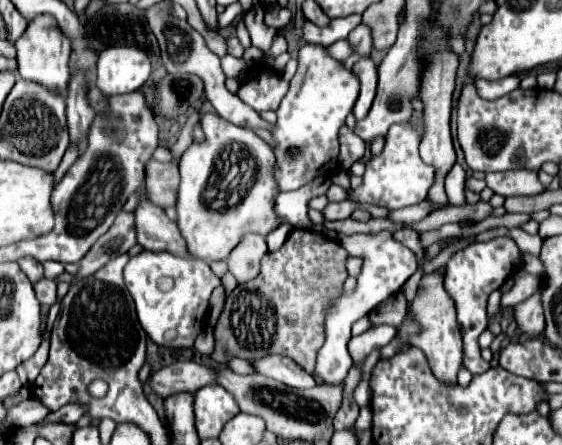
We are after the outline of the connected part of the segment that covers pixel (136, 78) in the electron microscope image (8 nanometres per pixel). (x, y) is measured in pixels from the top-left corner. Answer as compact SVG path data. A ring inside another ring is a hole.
M108 47L98 57L96 85L106 95L134 93L150 77L150 59L136 47Z

